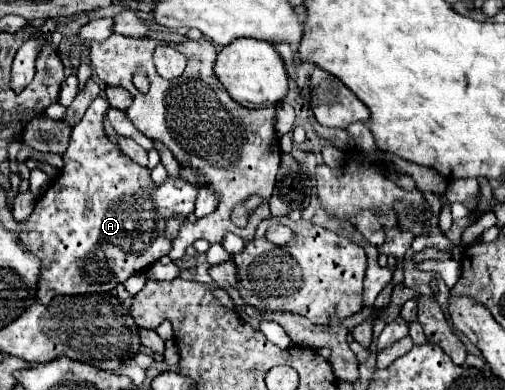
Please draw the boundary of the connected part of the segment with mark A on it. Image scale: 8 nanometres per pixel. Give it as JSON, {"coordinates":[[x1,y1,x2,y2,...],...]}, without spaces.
{"coordinates":[[97,97,87,109,85,117,73,127,67,153,63,154,63,171,53,185,37,199,33,213,19,223,19,241,41,259,37,299,49,303,57,295,85,295,107,293,131,275,149,269,155,261,171,251,171,241,165,237,165,223,169,217,189,217,195,211,199,189,181,177,167,177,163,185,155,185,147,167,137,165,121,149,111,143,103,131,103,115,109,103]]}

